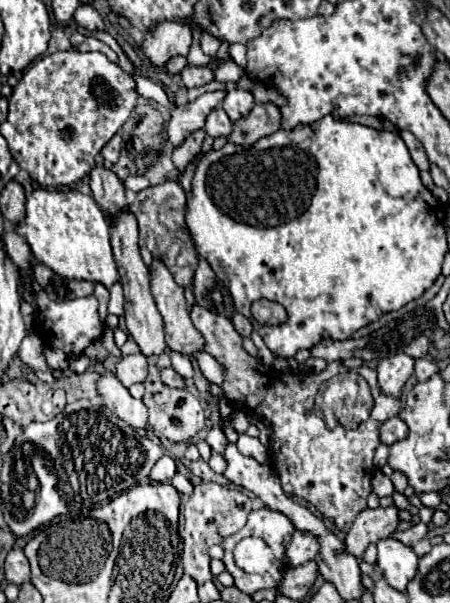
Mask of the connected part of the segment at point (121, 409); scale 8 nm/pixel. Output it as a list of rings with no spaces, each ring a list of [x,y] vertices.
[[[105,372],[97,382],[97,390],[103,396],[103,406],[107,406],[123,422],[127,422],[133,428],[145,428],[147,426],[145,404],[141,400],[133,398],[127,392],[127,388],[115,378],[115,374]]]

